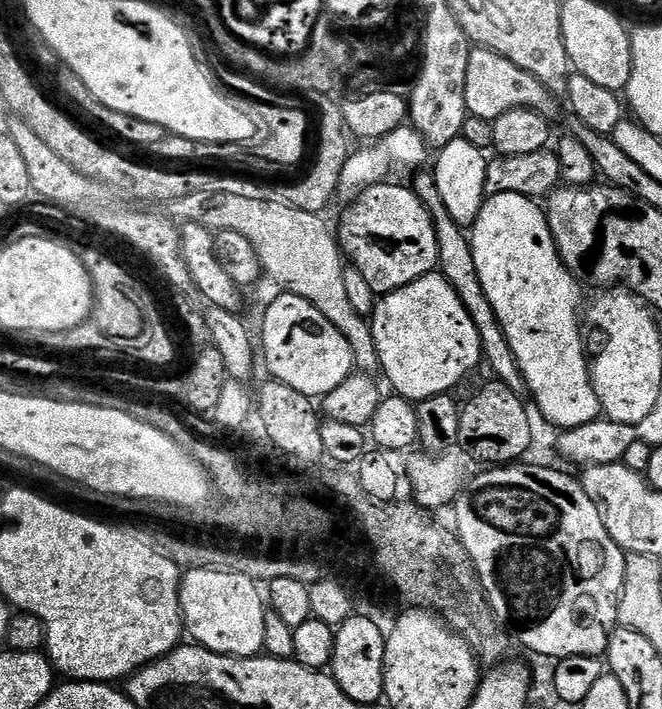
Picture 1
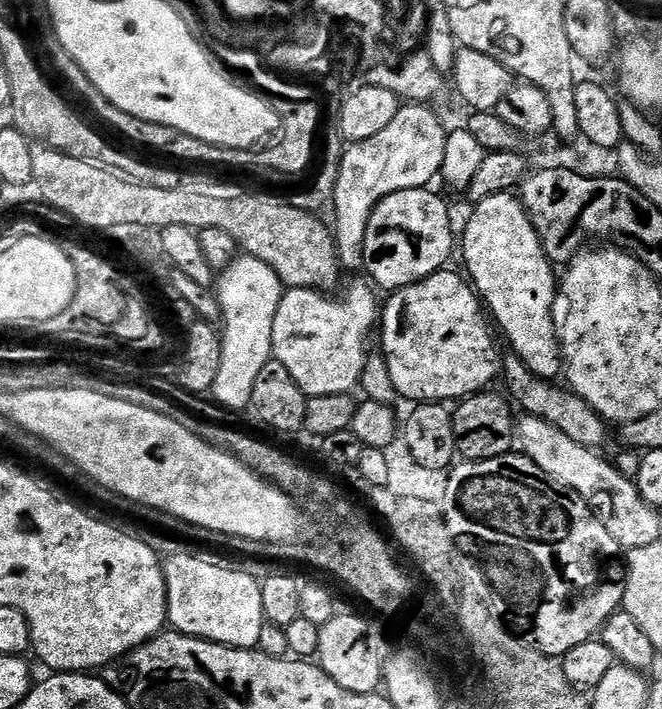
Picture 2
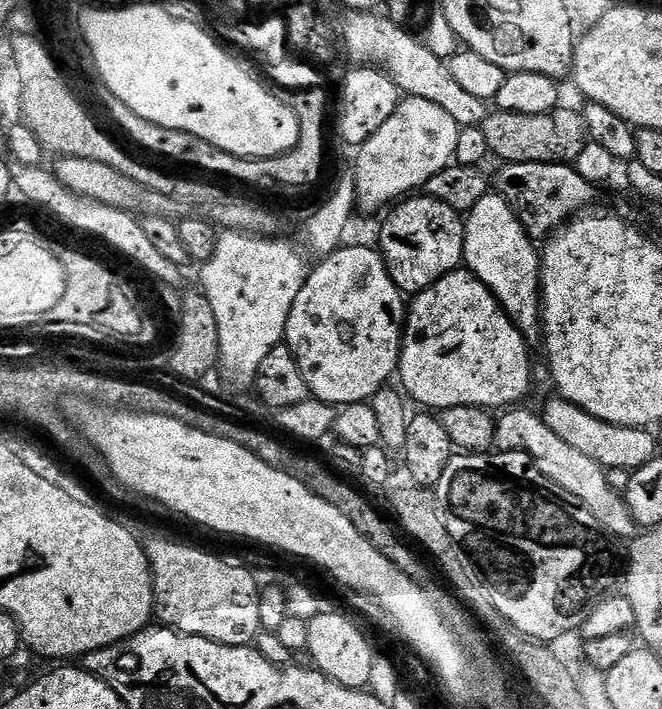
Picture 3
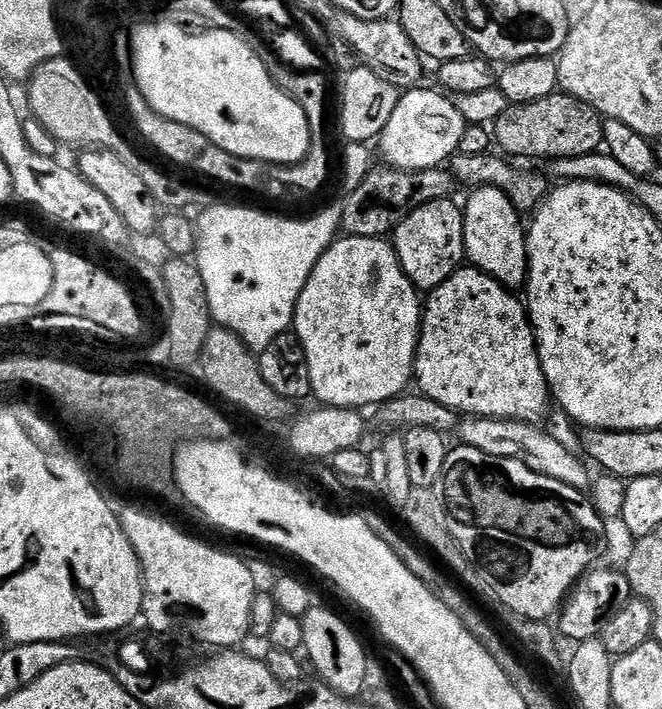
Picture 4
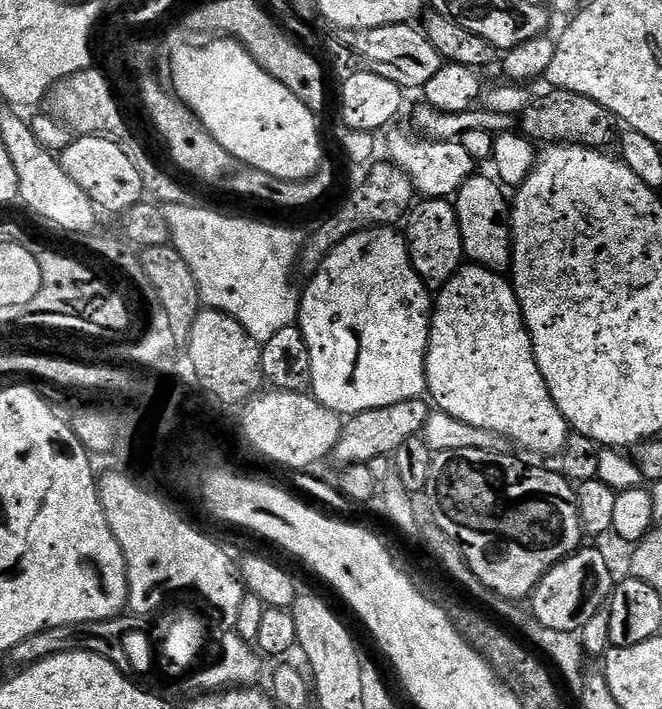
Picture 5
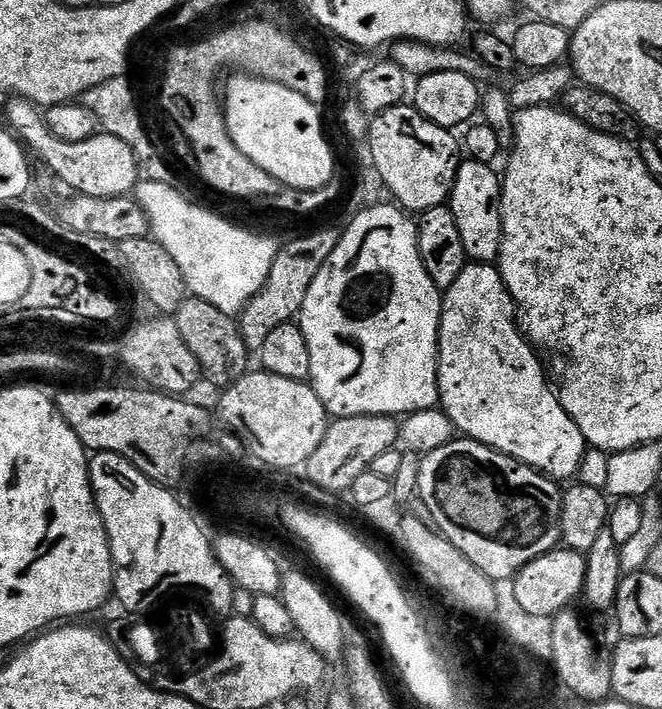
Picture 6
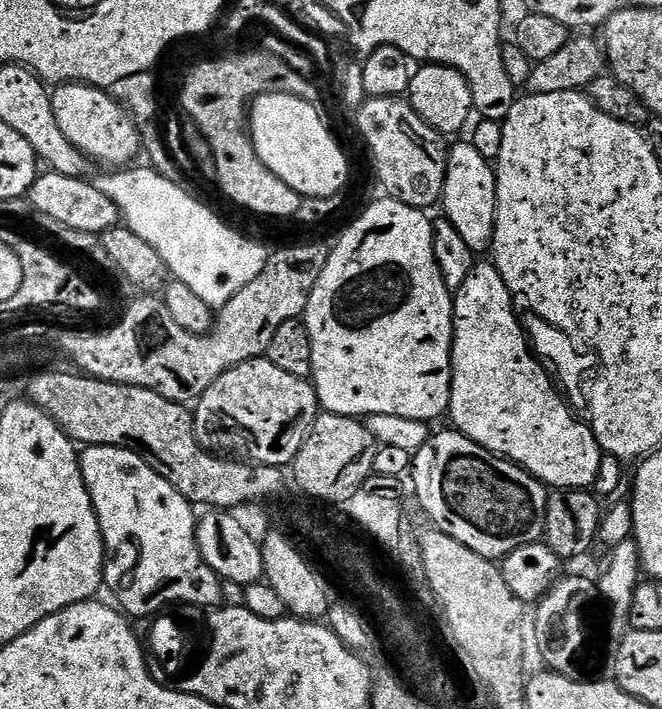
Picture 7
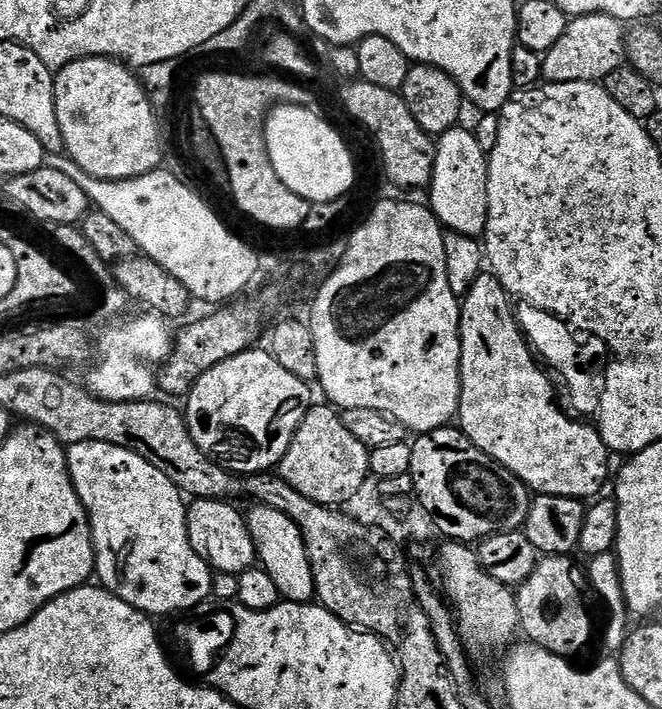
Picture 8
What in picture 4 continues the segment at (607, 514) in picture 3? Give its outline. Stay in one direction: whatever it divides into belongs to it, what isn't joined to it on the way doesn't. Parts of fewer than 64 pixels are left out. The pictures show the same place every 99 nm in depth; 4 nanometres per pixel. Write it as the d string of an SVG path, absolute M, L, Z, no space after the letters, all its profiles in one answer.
M473 416L459 421L459 443L466 448L482 450L482 454L490 454L494 458L522 460L526 466L530 466L530 470L534 470L546 478L566 482L566 486L571 488L587 489L590 484L590 476L588 478L589 465L579 455L576 457L566 445L559 444L550 433L543 432L542 429L543 427L527 424L521 420Z

